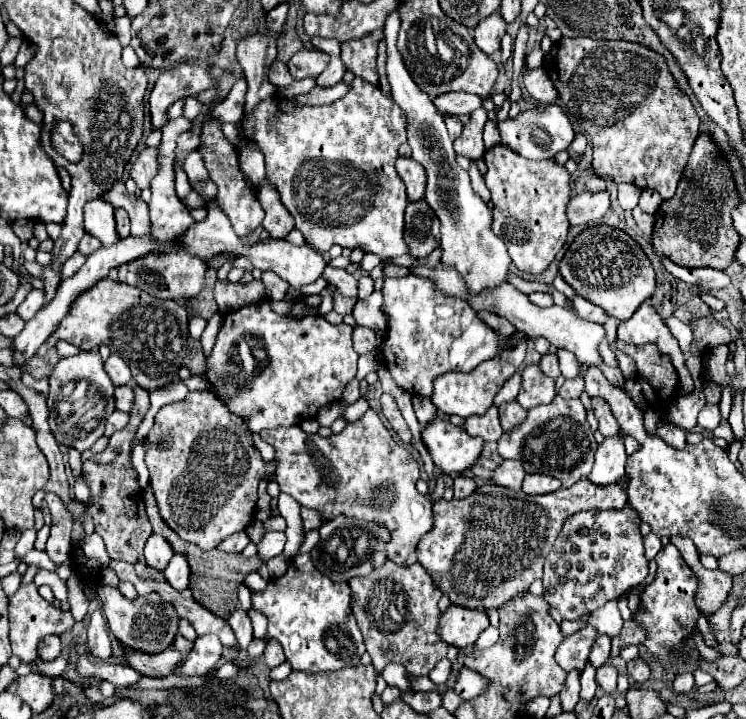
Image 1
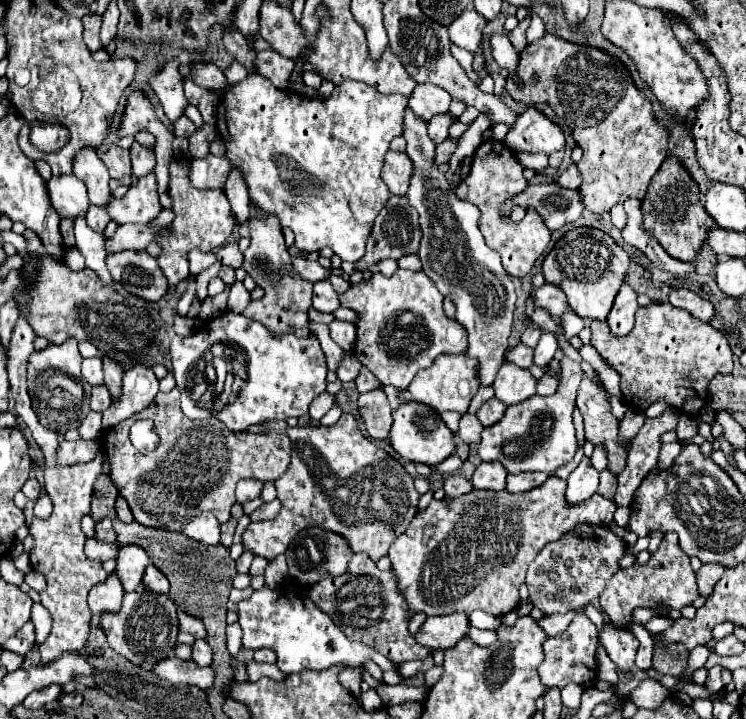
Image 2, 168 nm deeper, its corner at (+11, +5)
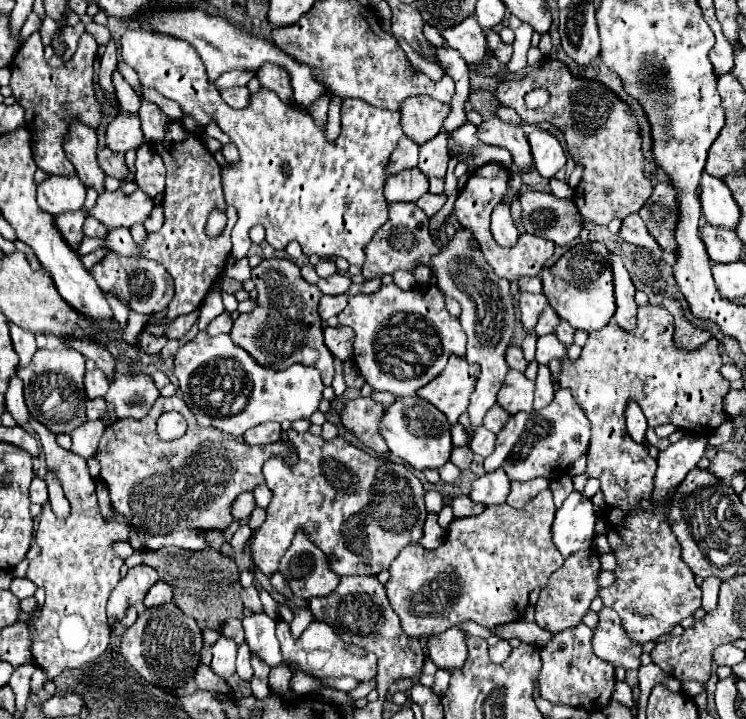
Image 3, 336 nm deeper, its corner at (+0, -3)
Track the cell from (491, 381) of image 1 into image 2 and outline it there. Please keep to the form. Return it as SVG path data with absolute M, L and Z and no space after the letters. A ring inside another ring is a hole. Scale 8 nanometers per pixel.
M440 354L430 368L420 370L420 374L416 374L416 378L412 380L408 388L398 392L398 398L404 398L406 402L422 402L438 412L456 410L464 414L468 410L472 396L478 392L478 388L480 388L480 382L478 382L478 362L476 360L468 358L466 354L460 354L460 356Z

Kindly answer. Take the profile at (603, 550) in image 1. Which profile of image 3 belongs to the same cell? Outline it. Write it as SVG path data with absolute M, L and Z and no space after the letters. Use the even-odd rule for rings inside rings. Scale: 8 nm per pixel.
M589 550L585 554L587 558L581 558L581 552L575 552L567 558L567 562L555 570L551 574L551 578L547 580L545 588L539 594L539 602L535 606L535 622L551 632L563 632L567 628L579 626L581 618L589 612L589 606L593 602L593 598L599 596L599 572L601 572L601 562L599 562L599 554L595 550Z

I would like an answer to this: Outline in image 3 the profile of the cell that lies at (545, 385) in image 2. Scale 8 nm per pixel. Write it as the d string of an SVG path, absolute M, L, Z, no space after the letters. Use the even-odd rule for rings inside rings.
M539 366L535 386L537 388L535 388L535 404L533 404L533 408L539 410L539 408L549 406L553 402L553 396L555 396L555 386L551 382L551 374L549 374L547 366Z

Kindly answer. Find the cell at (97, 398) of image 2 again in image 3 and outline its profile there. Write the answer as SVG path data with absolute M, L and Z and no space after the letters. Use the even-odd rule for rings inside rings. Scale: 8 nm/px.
M93 398L93 400L87 400L87 418L89 420L99 420L103 418L107 410L107 402L103 398Z

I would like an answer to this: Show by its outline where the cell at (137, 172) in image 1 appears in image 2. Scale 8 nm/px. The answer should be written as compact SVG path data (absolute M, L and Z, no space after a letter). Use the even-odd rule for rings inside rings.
M112 146L110 150L106 150L106 152L102 154L102 160L104 160L104 164L108 166L110 178L132 176L132 172L130 172L130 156L128 156L128 150L118 148L118 146Z

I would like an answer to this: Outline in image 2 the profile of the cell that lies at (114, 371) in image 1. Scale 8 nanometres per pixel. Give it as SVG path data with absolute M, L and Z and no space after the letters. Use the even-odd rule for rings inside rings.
M86 358L82 362L82 378L90 384L90 386L100 386L104 382L104 374L102 374L102 360L100 358Z

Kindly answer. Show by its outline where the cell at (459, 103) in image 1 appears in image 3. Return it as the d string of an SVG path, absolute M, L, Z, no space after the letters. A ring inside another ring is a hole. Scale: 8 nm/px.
M427 96L407 98L407 102L403 102L401 106L403 130L407 130L407 136L417 144L425 144L441 132L449 112L449 104L437 102Z

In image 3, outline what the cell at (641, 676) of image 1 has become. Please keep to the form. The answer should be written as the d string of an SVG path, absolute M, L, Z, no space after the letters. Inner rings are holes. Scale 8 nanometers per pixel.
M603 608L599 612L599 624L593 636L593 650L599 658L611 662L615 668L637 670L641 666L641 646L627 638L619 616L611 608Z

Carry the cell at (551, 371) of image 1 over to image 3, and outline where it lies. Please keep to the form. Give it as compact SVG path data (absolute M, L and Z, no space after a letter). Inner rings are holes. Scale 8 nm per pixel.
M511 346L511 348L507 348L507 364L509 364L509 368L525 372L525 368L527 368L529 362L525 360L523 350L519 346Z

